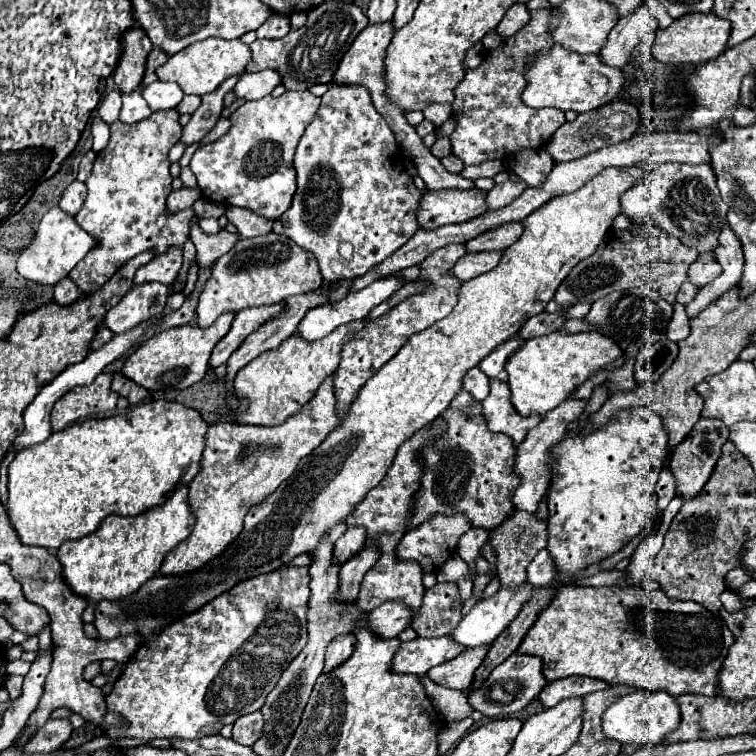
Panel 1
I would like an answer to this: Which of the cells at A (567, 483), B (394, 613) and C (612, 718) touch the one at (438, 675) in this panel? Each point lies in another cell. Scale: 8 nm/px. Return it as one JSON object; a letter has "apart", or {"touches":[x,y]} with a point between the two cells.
{"A":{"touches":[479,665]},"B":"apart","C":"apart"}

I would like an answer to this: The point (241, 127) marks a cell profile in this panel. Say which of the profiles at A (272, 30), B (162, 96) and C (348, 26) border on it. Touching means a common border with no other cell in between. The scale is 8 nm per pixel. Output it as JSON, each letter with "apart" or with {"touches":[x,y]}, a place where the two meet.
{"A":"apart","B":"apart","C":{"touches":[297,90]}}

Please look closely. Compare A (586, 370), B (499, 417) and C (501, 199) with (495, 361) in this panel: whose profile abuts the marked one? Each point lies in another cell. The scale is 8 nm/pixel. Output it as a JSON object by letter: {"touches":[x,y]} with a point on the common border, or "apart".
{"A":{"touches":[509,358]},"B":{"touches":[497,379]},"C":"apart"}

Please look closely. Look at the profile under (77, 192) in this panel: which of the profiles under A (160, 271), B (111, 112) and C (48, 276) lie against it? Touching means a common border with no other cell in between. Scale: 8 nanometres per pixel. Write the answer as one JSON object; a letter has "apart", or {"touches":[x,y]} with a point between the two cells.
{"A":"apart","B":"apart","C":{"touches":[65,211]}}

